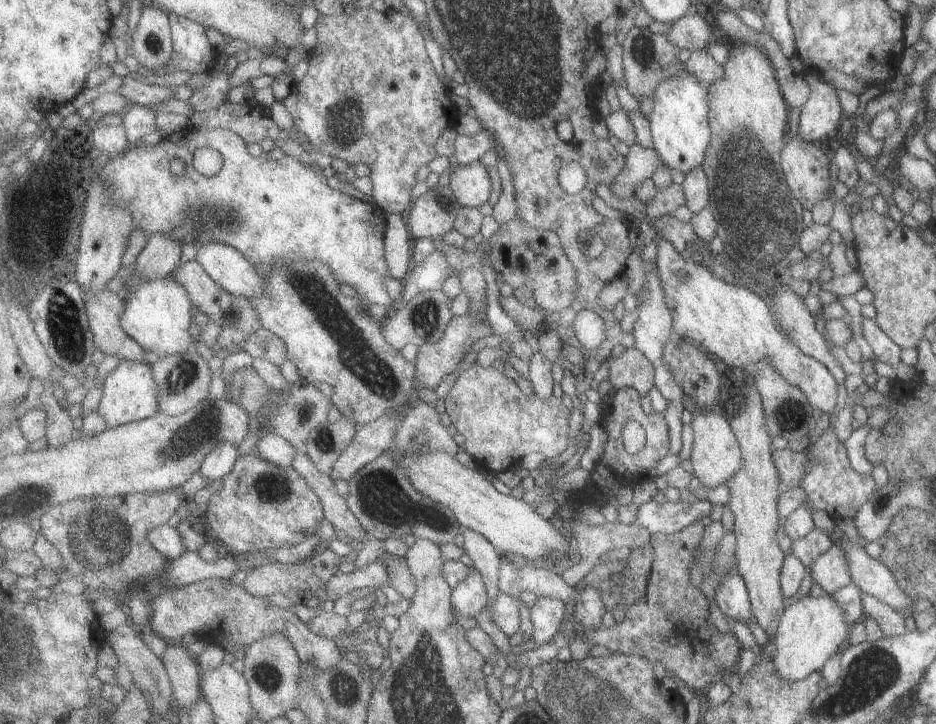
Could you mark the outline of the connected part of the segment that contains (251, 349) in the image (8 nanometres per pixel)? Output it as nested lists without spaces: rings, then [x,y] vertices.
[[[263,328],[247,336],[243,350],[254,359],[268,360],[279,366],[288,360],[286,342],[270,330]]]

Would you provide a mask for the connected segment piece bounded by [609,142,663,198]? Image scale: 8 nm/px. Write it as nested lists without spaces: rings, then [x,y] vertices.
[[[639,142],[629,146],[626,156],[626,166],[617,180],[609,187],[617,198],[635,196],[635,190],[659,170],[662,158],[655,148],[645,148]]]

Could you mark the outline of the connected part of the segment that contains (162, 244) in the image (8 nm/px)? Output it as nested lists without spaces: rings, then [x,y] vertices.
[[[162,234],[151,237],[137,257],[134,276],[137,279],[167,277],[176,270],[181,260],[182,245],[183,242],[180,243]]]

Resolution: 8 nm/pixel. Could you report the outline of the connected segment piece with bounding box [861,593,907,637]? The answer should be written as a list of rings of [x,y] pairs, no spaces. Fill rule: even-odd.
[[[861,593],[861,607],[863,619],[875,620],[882,637],[903,636],[907,632],[902,616],[887,604]]]

